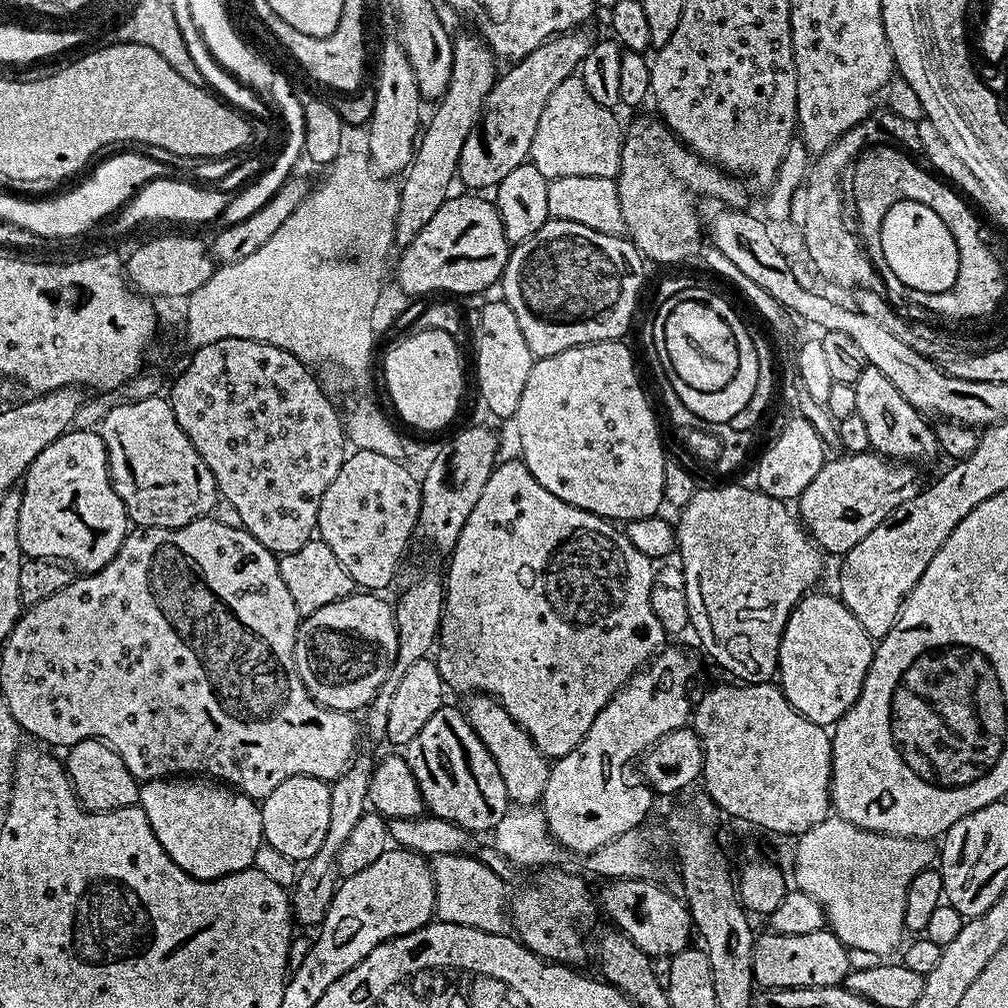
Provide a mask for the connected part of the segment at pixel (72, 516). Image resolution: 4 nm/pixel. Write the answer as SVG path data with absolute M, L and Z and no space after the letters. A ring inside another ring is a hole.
M69 430L63 436L59 436L54 442L50 442L46 446L46 450L42 450L42 454L38 454L38 458L34 458L34 462L30 465L26 475L22 480L22 510L18 510L18 542L20 543L21 553L28 558L42 558L43 560L59 560L73 569L83 570L85 573L97 572L102 570L102 566L106 566L118 554L118 550L122 546L122 542L128 537L130 531L130 521L128 511L122 502L122 498L118 498L118 494L112 485L112 479L108 473L108 455L104 449L104 443L100 437L99 431L92 432L76 432L77 430Z

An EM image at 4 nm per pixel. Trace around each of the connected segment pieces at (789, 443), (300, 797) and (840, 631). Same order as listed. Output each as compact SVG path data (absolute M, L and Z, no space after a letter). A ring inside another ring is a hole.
M793 415L793 420L788 420L784 424L784 429L776 436L776 441L765 450L760 456L760 461L756 464L755 487L768 496L773 496L785 502L795 501L810 486L810 481L814 479L814 474L824 464L826 459L826 441L810 426L810 422L803 416Z
M291 776L286 778L275 790L264 797L259 805L261 812L261 824L263 843L274 846L286 858L297 862L307 862L322 846L326 838L326 826L330 826L330 784L329 781L319 780L313 776Z
M805 595L788 616L788 621L782 634L780 643L780 671L778 673L778 683L786 694L790 706L798 710L810 722L834 726L854 706L858 694L864 685L866 674L872 665L874 655L873 637L862 630L862 622L850 614L850 610L843 600L832 596L812 596Z

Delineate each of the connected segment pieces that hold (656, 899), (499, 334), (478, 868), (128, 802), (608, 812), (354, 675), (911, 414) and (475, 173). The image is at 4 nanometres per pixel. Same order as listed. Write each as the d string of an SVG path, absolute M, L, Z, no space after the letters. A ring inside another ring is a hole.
M609 879L598 892L598 904L619 931L651 958L671 958L694 940L692 916L679 895L659 888L651 879ZM693 936L693 940L692 940Z
M484 302L480 306L480 321L476 324L476 384L480 387L480 396L485 406L494 415L512 418L518 410L518 402L522 402L522 390L526 390L526 378L530 378L534 357L530 346L526 346L526 338L522 338L518 318L514 318L514 310L510 310L507 302Z
M446 853L431 857L432 877L436 887L435 915L446 924L461 924L467 928L481 928L484 932L503 933L509 927L506 911L506 884L493 870L471 854Z
M91 736L71 745L67 752L68 777L72 779L72 788L76 791L81 808L87 812L113 812L139 805L141 781L130 774L126 762L122 762L119 754L105 740L96 740Z
M668 648L656 653L650 663L630 677L606 702L606 706L594 718L590 730L582 742L570 754L559 757L551 765L542 797L542 811L548 819L548 828L553 839L573 854L587 854L606 846L611 840L626 834L631 828L641 827L652 808L654 793L647 784L638 782L627 772L632 759L643 757L644 753L674 730L689 723L694 707L693 697L688 697L688 679L696 672L696 664L680 648Z
M356 590L352 595L301 619L300 627L296 629L294 646L298 678L302 678L306 690L322 707L349 714L355 713L355 708L367 709L368 703L382 686L386 674L392 669L398 648L396 614L393 605L387 604L380 596L383 595Z
M865 367L862 378L858 378L854 387L856 412L862 422L866 422L872 448L879 455L887 456L893 462L915 462L917 465L928 464L938 456L940 446L933 425L928 425L922 413L910 406L910 402L906 402L906 398L902 398L894 386L890 386L890 378L886 378L886 374L877 368Z
M577 30L565 32L562 36L556 36L548 40L538 50L526 54L523 58L515 61L508 73L501 75L496 84L490 90L488 97L484 99L484 111L480 113L480 121L470 130L466 142L462 146L460 155L460 167L458 169L459 183L464 183L468 190L484 190L480 188L495 189L497 184L514 170L514 166L525 163L529 159L531 142L534 140L534 132L538 127L538 120L542 117L542 110L546 108L547 99L557 89L558 84L567 76L573 75L583 64L586 54L593 46L594 36L584 32L588 30Z

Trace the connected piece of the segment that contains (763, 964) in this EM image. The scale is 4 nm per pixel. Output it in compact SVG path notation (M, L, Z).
M771 930L765 931L765 936L762 934L756 936L756 945L752 951L752 979L757 985L761 984L761 989L775 990L777 988L834 988L843 985L848 979L848 973L850 971L850 965L848 965L848 955L850 955L850 949L848 945L841 942L839 938L831 932L831 930L821 930L818 932L811 932L810 934L778 934Z

